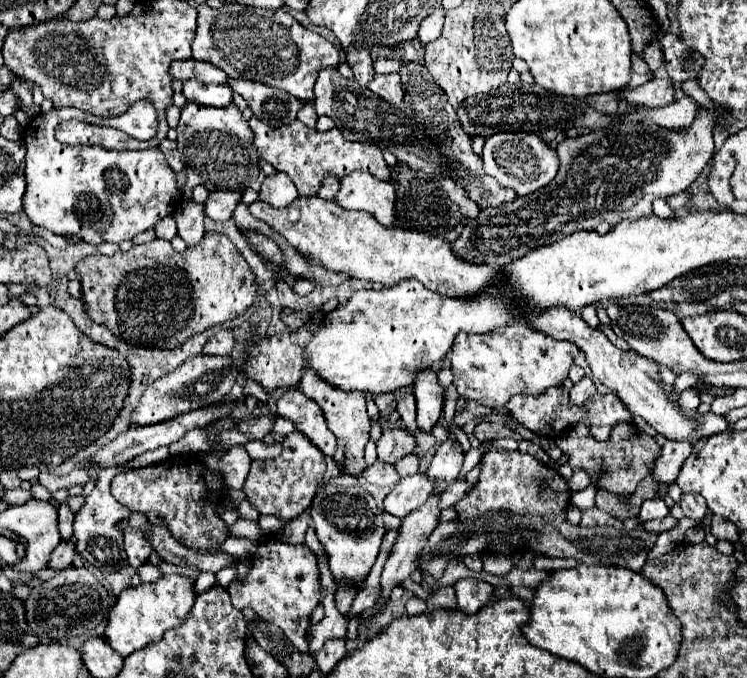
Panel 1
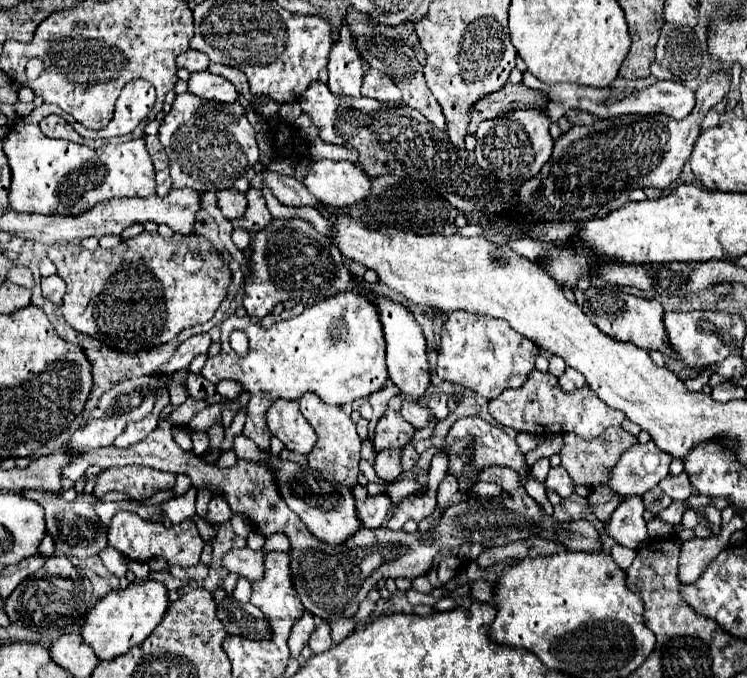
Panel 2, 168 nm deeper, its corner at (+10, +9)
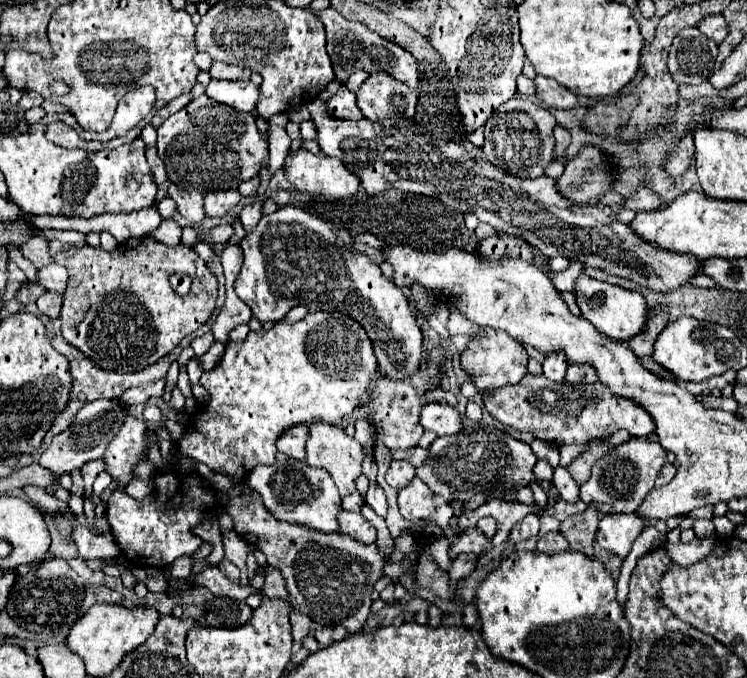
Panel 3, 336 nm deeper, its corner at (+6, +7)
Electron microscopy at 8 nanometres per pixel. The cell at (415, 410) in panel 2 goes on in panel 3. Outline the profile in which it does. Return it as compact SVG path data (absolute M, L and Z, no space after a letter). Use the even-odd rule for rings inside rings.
M426 404L420 412L420 422L424 430L432 430L438 436L452 436L462 430L462 416L450 404Z

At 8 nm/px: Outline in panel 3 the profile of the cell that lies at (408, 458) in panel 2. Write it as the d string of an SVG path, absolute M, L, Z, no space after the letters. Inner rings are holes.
M474 424L464 428L460 434L436 438L424 464L416 468L416 476L422 478L434 494L446 500L468 502L474 494L484 494L488 500L502 500L500 496L504 492L512 494L516 486L528 486L532 482L542 484L542 480L538 480L532 472L536 462L538 458L528 444L502 430L492 430L492 426Z

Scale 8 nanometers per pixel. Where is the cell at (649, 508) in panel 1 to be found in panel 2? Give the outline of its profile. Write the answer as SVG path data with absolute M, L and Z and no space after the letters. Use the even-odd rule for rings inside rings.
M642 496L626 498L608 520L606 534L610 534L622 546L638 548L649 538L646 522L642 518L644 510L646 506Z

